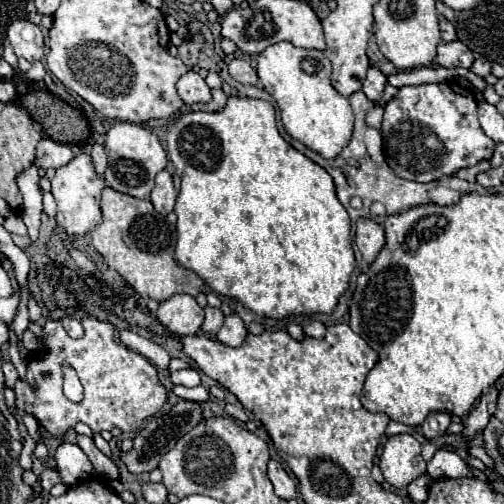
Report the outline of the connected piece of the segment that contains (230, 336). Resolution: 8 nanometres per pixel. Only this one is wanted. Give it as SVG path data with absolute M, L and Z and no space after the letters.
M231 313L225 317L223 327L217 333L217 339L229 347L239 347L247 337L247 327L243 319L237 313Z

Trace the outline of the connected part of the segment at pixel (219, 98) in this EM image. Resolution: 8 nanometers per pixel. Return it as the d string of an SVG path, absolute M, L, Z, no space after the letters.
M213 89L211 95L213 95L213 99L209 101L209 111L221 111L227 103L227 95L223 93L223 89Z

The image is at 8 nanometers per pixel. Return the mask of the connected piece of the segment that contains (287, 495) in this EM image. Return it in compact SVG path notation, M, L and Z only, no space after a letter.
M273 459L269 461L269 479L271 479L273 487L275 487L275 493L281 499L289 501L289 499L293 499L297 495L295 479L283 469L283 465L279 461L273 461Z

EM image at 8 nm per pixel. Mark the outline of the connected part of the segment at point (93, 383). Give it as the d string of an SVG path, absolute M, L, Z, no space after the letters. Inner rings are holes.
M83 319L81 325L85 327L85 337L71 339L67 337L65 329L59 321L47 321L47 347L39 349L39 357L33 357L27 363L27 383L17 381L17 407L33 413L37 421L45 425L45 429L53 435L65 433L75 423L83 421L93 431L111 431L119 427L121 431L135 431L139 429L149 417L153 417L167 399L167 389L157 379L157 369L139 353L121 347L113 341L113 325ZM61 363L69 363L83 387L85 387L85 403L71 403L63 393L63 375ZM37 385L37 389L33 389Z

